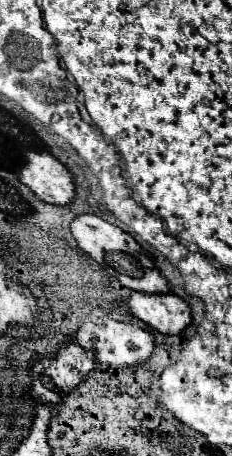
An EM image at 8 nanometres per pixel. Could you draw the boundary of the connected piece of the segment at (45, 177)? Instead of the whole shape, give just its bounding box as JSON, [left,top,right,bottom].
[20,150,76,204]

